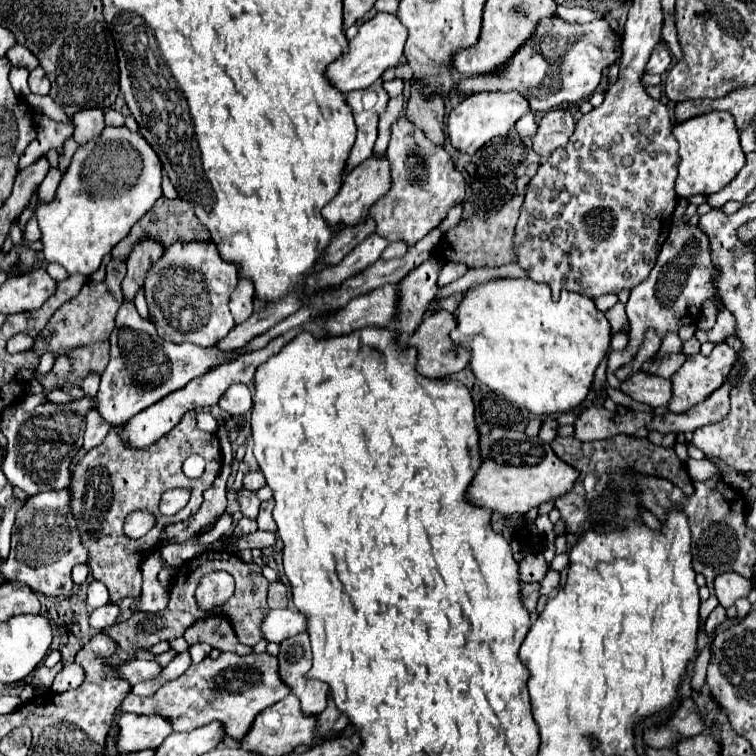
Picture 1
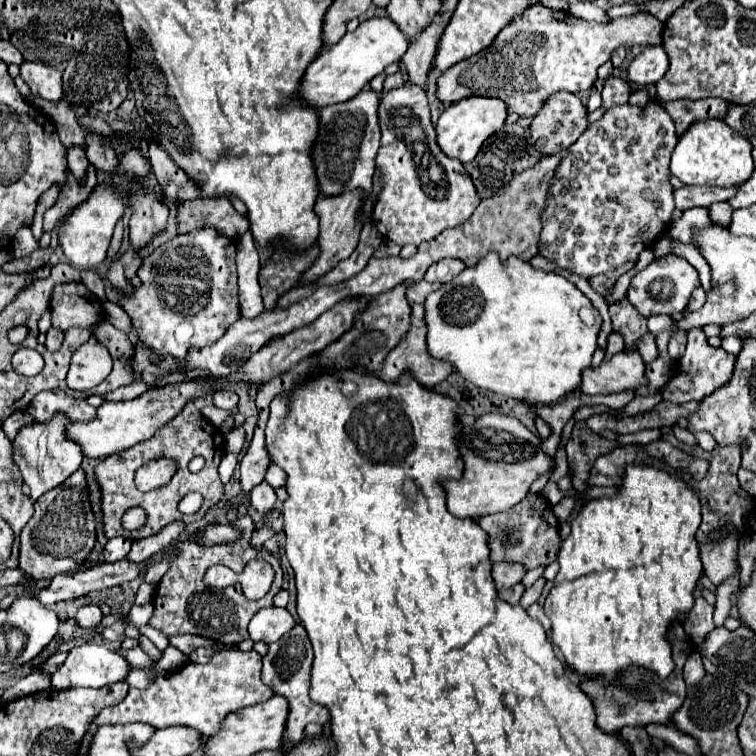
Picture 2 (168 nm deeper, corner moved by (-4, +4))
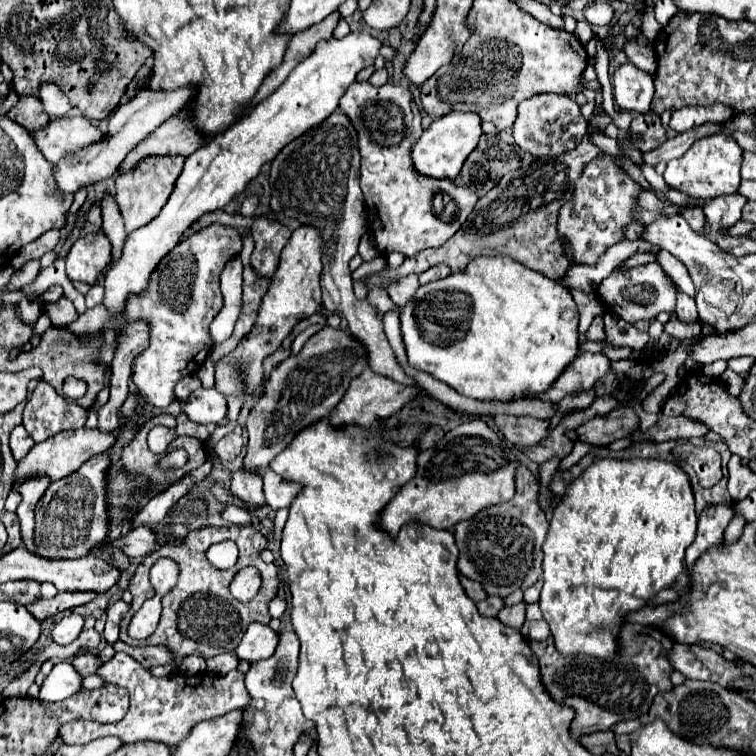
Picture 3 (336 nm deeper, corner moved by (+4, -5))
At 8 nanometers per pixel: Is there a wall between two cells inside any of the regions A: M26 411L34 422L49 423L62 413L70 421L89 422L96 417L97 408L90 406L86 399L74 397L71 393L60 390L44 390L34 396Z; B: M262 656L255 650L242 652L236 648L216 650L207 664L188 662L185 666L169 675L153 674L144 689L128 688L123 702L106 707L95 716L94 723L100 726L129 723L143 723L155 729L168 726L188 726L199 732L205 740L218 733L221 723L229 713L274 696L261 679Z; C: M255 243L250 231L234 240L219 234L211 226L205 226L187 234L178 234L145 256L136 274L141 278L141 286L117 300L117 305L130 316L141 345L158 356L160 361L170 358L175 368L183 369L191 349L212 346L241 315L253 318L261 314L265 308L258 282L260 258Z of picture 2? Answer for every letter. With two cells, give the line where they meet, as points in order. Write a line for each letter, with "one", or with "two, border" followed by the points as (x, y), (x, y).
A: one
B: one
C: two, border (237, 240), (235, 249), (237, 297), (239, 310), (242, 314)

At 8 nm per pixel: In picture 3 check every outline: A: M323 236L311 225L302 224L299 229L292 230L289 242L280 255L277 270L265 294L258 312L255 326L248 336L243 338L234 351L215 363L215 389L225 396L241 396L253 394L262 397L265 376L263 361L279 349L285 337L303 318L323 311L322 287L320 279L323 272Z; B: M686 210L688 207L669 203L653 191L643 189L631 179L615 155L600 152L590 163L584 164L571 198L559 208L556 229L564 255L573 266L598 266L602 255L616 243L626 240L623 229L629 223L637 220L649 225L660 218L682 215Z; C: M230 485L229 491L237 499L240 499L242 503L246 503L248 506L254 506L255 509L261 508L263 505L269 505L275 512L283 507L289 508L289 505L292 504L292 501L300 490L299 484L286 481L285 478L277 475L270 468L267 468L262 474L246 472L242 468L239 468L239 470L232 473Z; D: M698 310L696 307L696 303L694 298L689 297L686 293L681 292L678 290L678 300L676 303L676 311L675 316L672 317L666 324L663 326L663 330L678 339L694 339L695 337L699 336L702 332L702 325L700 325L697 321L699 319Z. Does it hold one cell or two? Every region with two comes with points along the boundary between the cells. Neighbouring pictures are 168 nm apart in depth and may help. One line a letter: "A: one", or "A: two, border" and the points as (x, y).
A: one
B: two, border (645, 190), (637, 197), (636, 219)
C: two, border (262, 474), (262, 491), (266, 504)
D: two, border (673, 316), (682, 322), (697, 323)

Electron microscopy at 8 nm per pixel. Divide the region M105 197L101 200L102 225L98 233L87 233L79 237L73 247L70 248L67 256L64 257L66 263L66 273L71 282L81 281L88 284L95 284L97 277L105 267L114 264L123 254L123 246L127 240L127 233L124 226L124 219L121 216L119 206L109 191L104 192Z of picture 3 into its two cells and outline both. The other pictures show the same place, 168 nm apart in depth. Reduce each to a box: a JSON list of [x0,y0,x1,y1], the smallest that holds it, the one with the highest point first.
[[101,191,127,265],[64,231,111,284]]

